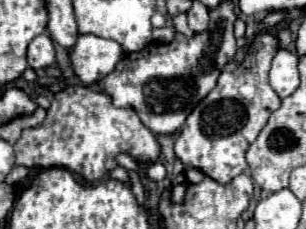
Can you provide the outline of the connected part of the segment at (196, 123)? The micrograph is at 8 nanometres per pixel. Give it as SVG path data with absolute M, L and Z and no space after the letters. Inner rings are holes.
M259 32L251 42L251 54L245 56L237 70L221 72L217 86L193 108L175 140L175 154L185 168L199 168L219 184L229 184L235 176L249 170L245 150L263 130L269 114L281 104L281 98L267 80L277 50L279 38L271 32Z

